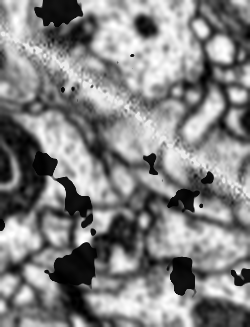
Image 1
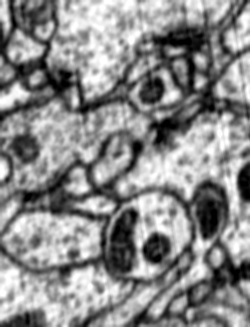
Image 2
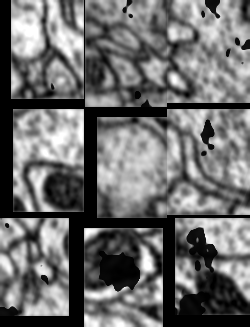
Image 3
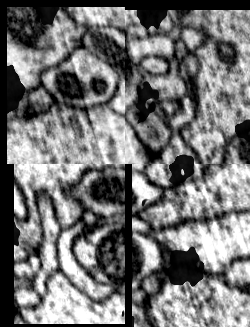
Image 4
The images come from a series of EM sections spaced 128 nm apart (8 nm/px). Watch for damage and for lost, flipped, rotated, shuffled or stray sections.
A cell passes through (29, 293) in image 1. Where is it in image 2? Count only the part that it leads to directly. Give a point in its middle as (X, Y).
(207, 212)

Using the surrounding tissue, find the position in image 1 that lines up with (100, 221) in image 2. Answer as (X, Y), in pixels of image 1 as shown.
(155, 231)

